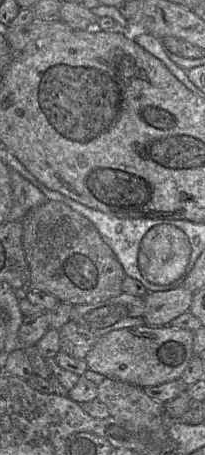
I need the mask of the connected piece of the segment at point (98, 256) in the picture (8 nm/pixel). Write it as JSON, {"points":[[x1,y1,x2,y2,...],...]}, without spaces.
{"points":[[48,200,32,207,20,221,28,262,30,290,39,290,71,305,98,304,123,293,124,269,95,225,66,204]]}

